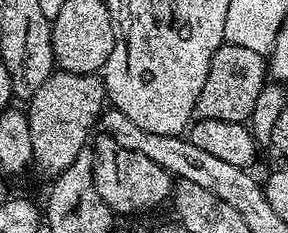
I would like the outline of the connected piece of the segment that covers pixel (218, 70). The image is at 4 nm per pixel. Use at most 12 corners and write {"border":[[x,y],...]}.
{"border":[[250,48],[216,49],[197,119],[247,123],[270,66]]}

